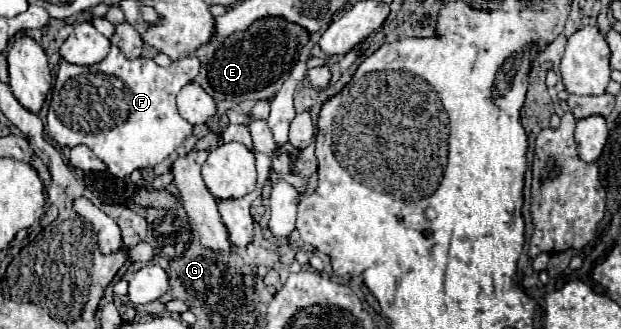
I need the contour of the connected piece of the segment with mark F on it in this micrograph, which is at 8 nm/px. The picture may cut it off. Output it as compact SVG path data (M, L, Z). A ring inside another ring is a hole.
M111 46L107 58L93 66L77 66L61 60L47 114L49 136L59 146L73 148L77 144L85 144L107 164L107 170L117 178L125 178L133 170L155 166L173 150L177 150L193 132L193 126L179 114L175 98L179 90L199 74L199 68L201 62L197 56L185 56L163 68L157 66L151 58L129 60L117 46Z

